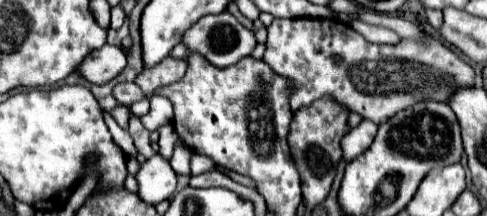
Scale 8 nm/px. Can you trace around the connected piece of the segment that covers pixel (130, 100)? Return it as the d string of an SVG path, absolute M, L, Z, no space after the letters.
M122 82L122 84L116 84L114 86L114 98L124 104L124 106L130 106L138 100L144 100L146 94L134 84L134 82Z

